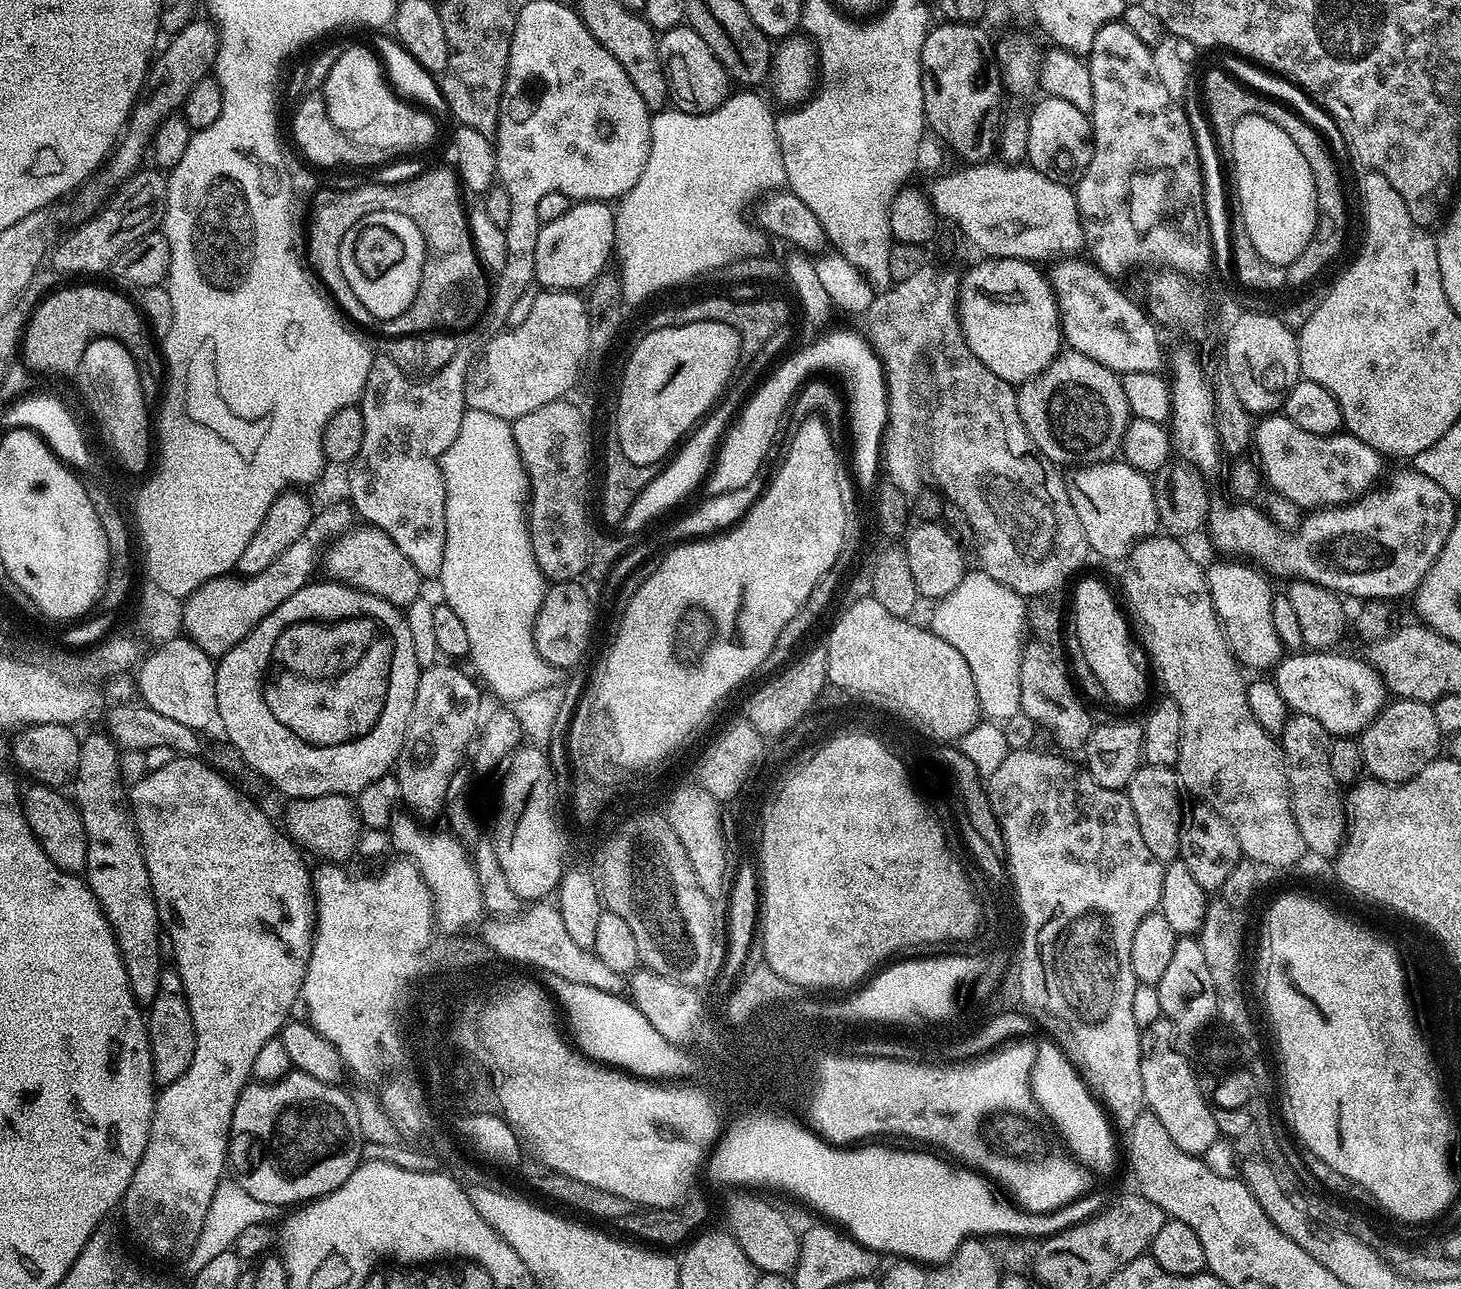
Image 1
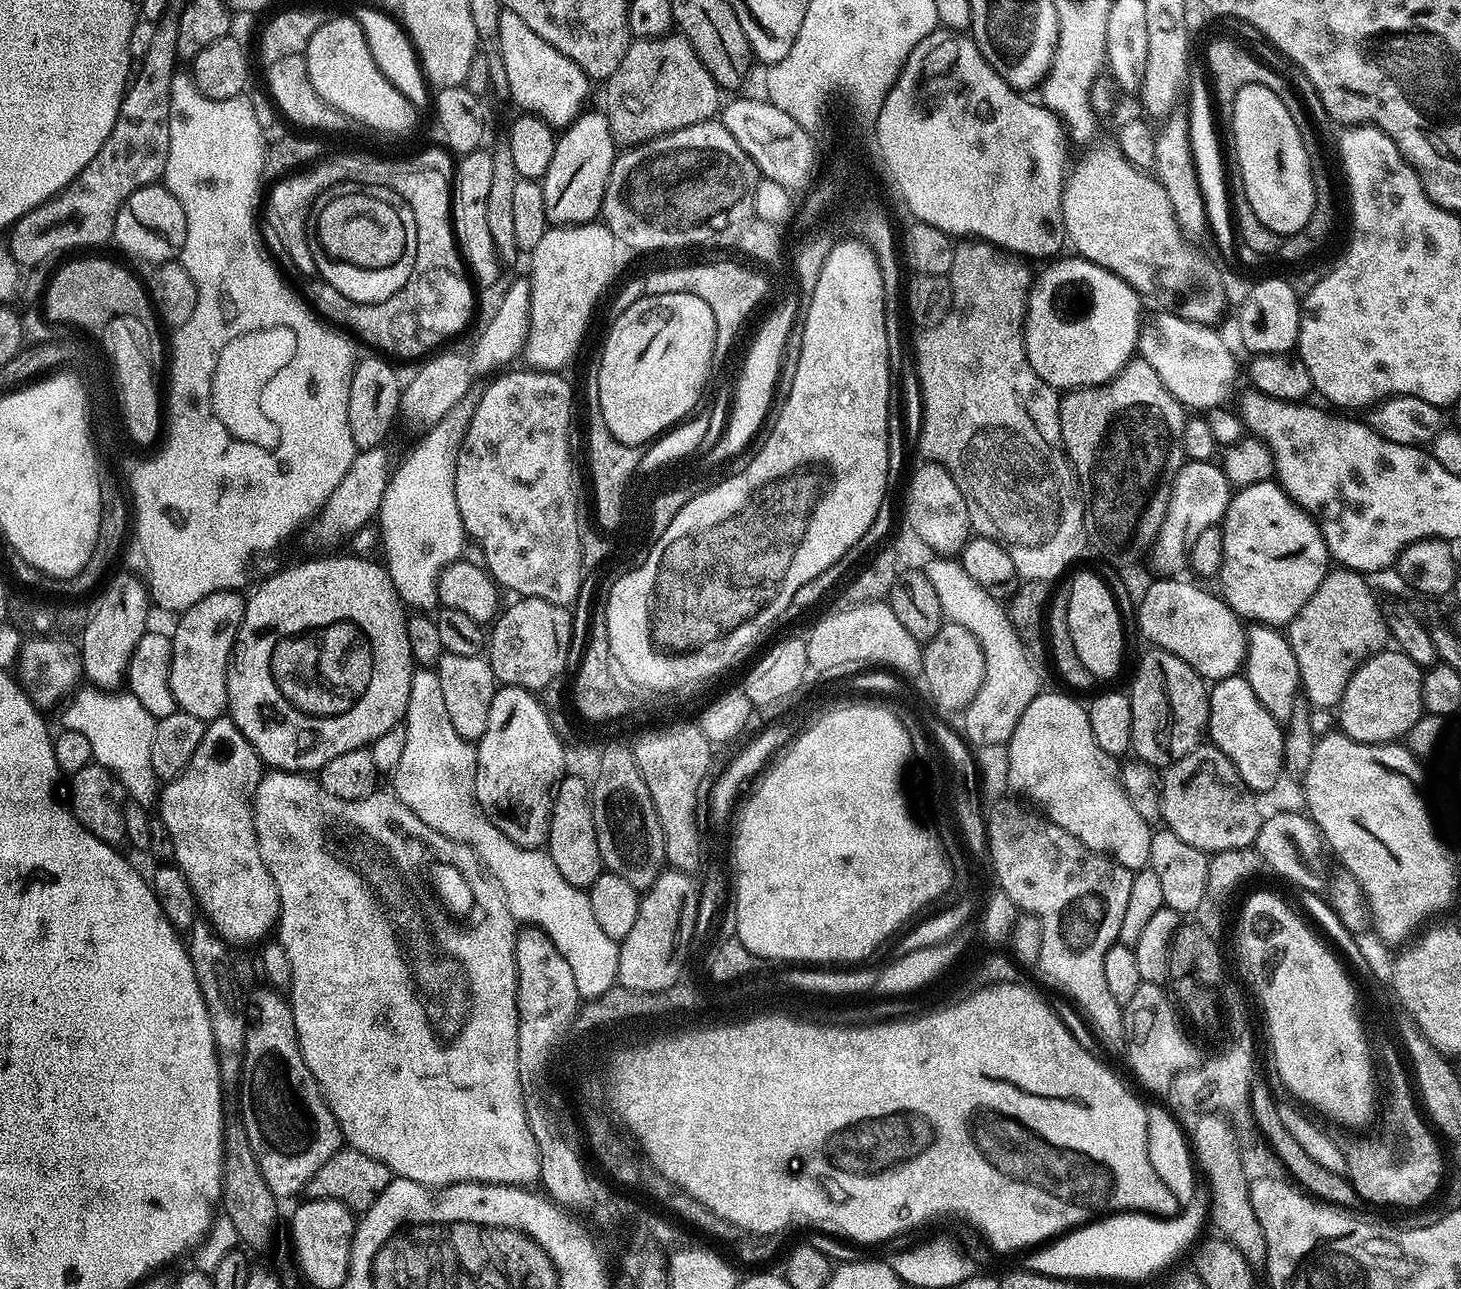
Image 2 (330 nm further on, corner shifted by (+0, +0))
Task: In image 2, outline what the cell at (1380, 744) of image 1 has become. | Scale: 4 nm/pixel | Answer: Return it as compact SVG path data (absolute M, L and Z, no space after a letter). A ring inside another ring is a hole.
M1399 650L1374 654L1350 678L1338 705L1338 728L1344 735L1360 744L1391 744L1407 737L1408 731L1425 715L1422 702L1422 669Z

